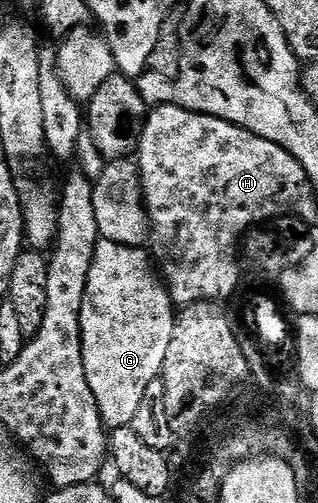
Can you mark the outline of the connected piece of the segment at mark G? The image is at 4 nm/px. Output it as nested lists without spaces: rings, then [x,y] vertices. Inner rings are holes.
[[[99,239],[79,314],[86,382],[102,423],[110,430],[133,425],[144,390],[161,377],[164,354],[172,342],[176,306],[151,257],[142,250]]]

